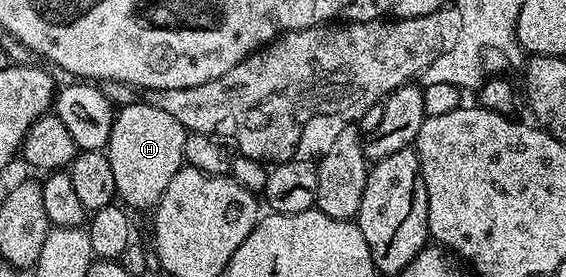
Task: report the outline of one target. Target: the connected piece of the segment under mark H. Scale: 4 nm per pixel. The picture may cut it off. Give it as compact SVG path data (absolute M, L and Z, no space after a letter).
M141 101L128 103L115 112L106 154L110 169L114 169L116 194L125 208L133 212L155 208L162 193L166 193L166 185L170 185L170 177L185 166L184 146L188 134L182 124L162 109Z

